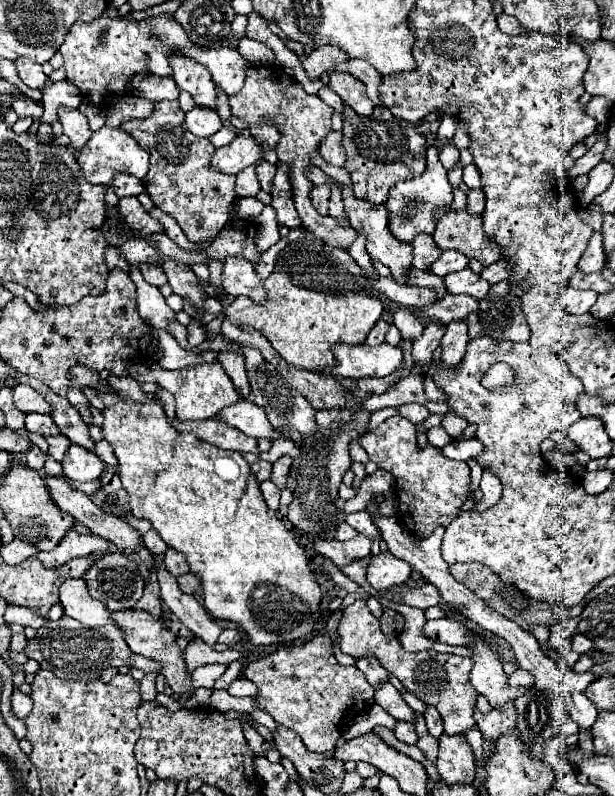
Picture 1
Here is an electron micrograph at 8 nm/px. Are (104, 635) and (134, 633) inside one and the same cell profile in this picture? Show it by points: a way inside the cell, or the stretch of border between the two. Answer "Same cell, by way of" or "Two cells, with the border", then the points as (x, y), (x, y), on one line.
Two cells, with the border (115, 625), (124, 631), (125, 642), (133, 652), (161, 663), (161, 669), (158, 672)

